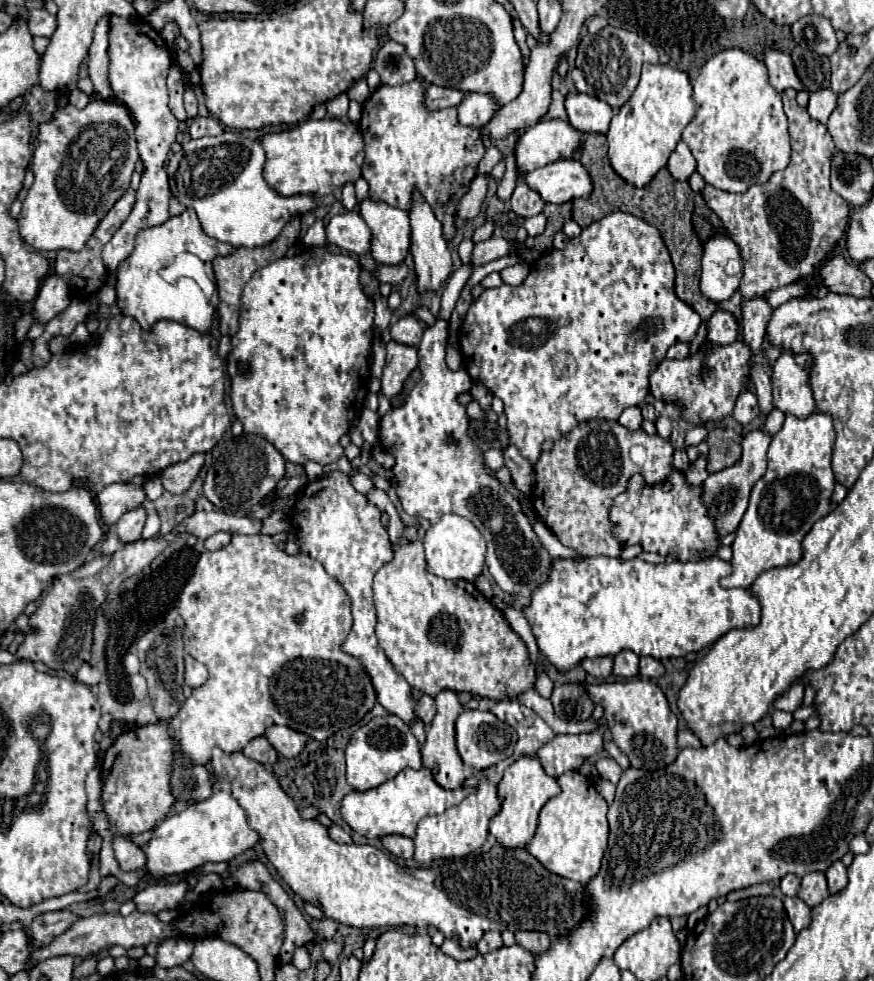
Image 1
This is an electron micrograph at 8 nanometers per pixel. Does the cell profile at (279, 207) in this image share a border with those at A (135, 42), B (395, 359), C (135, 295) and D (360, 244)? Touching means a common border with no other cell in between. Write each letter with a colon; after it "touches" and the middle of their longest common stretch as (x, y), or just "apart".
A: touches (167, 175)
B: apart
C: touches (205, 232)
D: apart

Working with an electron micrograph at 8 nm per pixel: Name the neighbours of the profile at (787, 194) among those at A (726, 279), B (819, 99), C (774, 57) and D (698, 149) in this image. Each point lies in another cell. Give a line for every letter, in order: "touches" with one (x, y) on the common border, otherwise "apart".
A: touches (739, 253)
B: touches (813, 117)
C: touches (790, 88)
D: touches (774, 171)

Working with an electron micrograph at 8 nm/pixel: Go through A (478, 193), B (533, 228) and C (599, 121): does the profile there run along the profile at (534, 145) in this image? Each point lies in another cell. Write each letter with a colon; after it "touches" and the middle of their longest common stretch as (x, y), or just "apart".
A: apart
B: apart
C: touches (575, 127)

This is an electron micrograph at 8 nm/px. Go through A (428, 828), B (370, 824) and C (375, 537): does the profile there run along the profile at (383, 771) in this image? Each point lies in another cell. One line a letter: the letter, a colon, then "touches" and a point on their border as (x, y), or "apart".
A: apart
B: touches (388, 779)
C: touches (399, 718)

